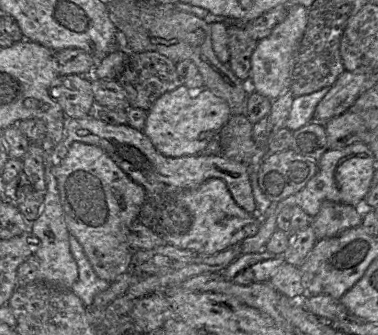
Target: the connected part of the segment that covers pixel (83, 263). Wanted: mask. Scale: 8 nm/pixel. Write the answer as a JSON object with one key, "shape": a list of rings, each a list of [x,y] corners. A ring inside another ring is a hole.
{"shape":[[[71,235],[69,239],[70,252],[78,268],[78,278],[69,290],[80,298],[86,308],[89,308],[94,297],[106,290],[110,282],[100,279],[95,274],[77,239]]]}

